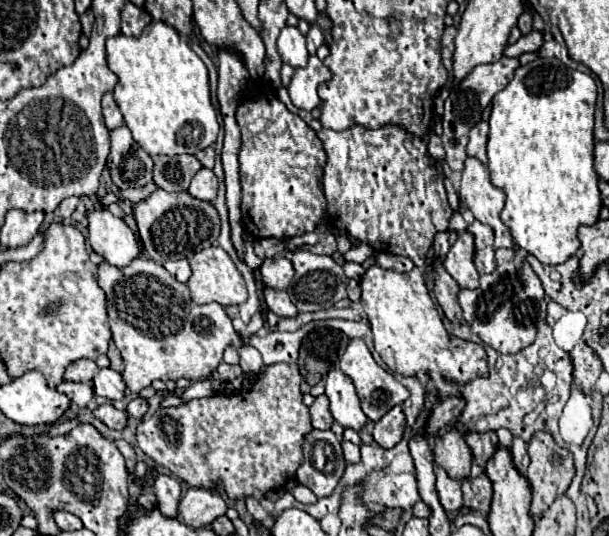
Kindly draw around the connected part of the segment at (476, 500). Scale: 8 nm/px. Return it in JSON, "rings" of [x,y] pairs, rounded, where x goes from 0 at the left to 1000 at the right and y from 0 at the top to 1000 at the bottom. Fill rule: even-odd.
{"rings":[[[798,882],[788,890],[762,894],[759,897],[759,920],[762,920],[762,946],[791,957],[795,965],[801,961],[805,935],[808,935],[808,901],[801,897]]]}

